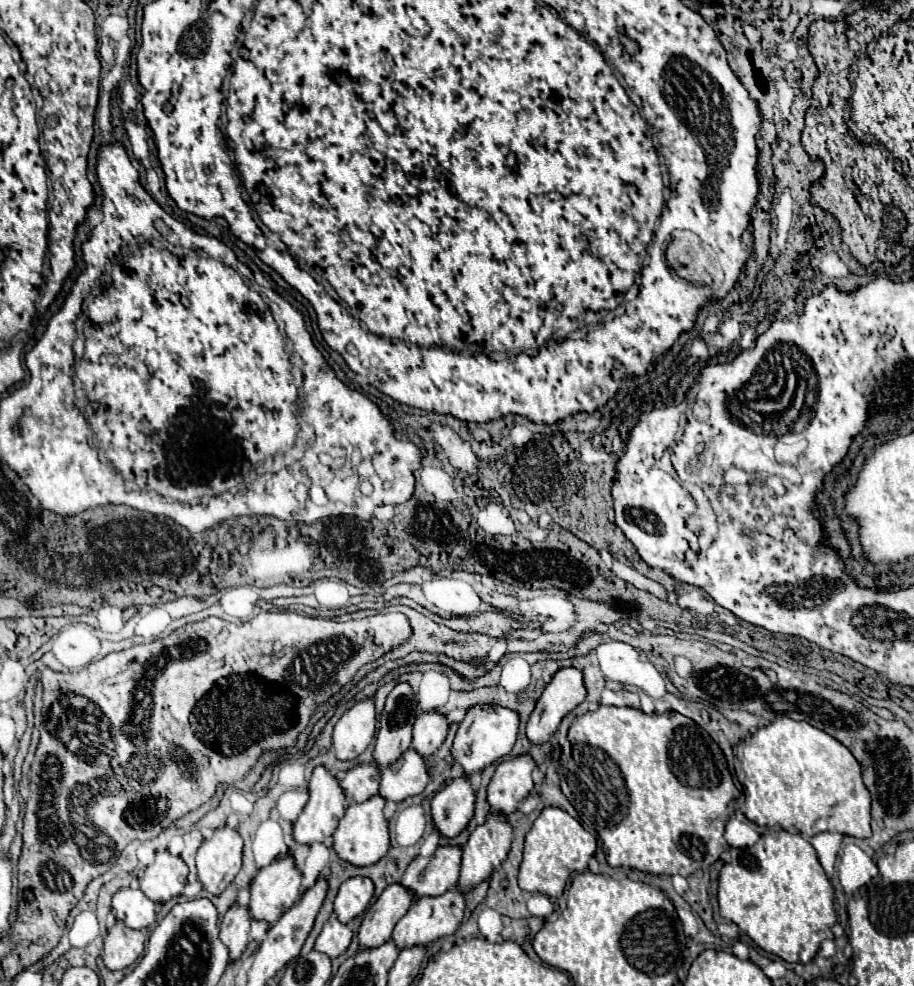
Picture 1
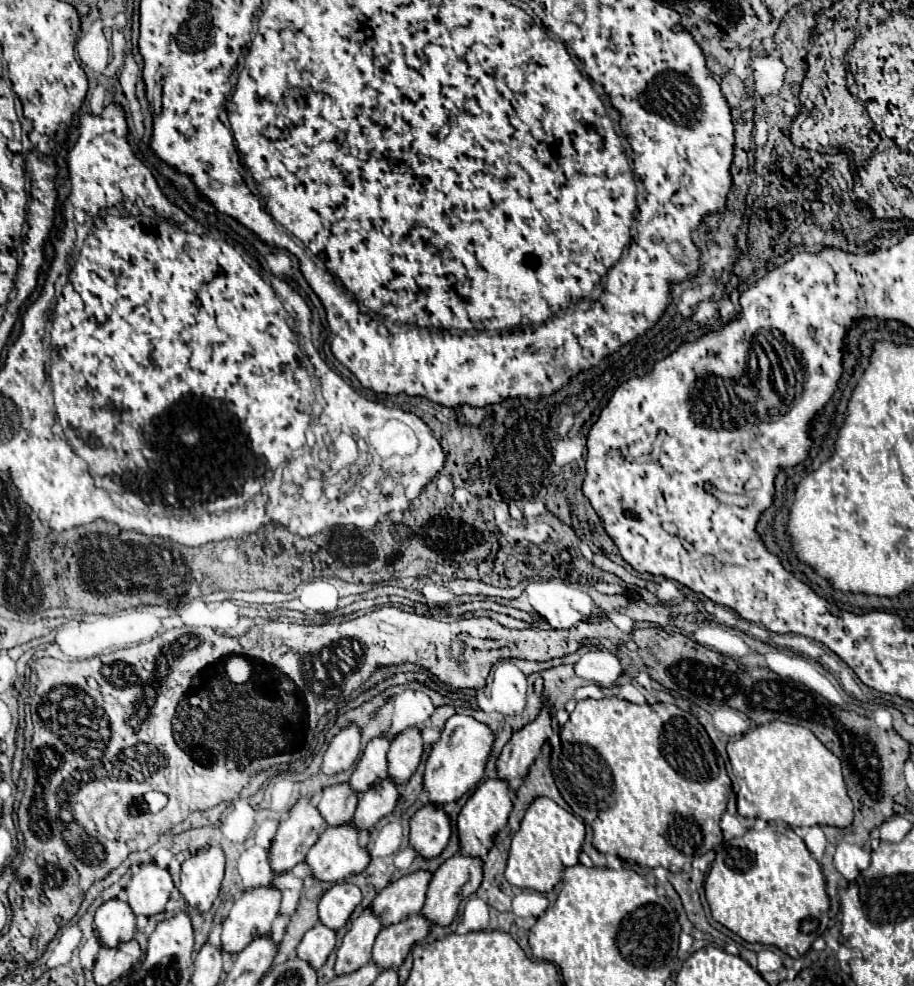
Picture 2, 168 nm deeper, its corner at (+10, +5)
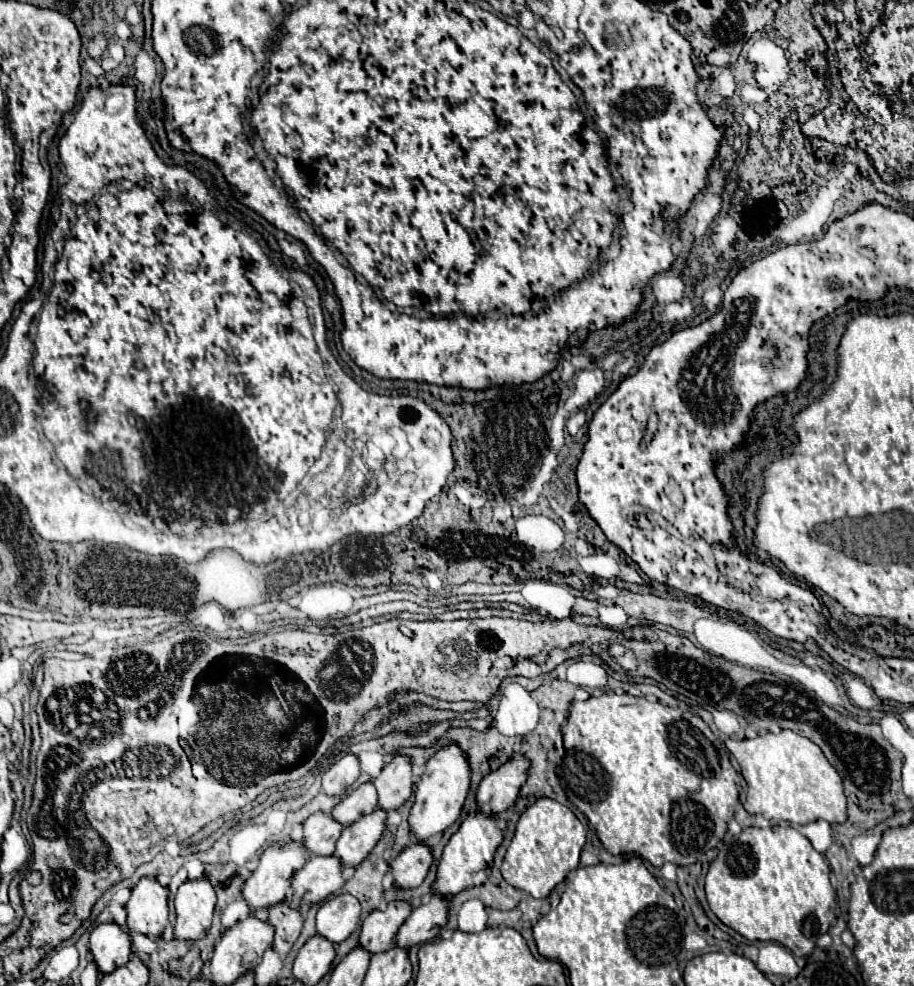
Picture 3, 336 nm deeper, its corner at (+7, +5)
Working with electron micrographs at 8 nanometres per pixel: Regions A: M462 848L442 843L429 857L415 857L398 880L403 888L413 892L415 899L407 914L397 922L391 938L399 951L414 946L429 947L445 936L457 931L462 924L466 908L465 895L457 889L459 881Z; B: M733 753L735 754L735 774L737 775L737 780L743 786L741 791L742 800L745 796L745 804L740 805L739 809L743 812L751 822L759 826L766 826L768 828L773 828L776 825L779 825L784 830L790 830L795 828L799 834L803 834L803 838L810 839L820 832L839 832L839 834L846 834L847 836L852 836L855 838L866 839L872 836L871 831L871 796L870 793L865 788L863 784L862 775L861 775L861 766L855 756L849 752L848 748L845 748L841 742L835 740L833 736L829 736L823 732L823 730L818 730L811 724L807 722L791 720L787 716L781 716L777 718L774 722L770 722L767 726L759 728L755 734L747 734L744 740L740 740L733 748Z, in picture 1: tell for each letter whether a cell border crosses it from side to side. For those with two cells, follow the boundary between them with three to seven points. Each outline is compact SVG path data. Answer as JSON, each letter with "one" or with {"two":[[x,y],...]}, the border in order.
{"A":{"two":[[456,887],[452,887],[441,895],[424,896],[415,900]]},"B":"one"}

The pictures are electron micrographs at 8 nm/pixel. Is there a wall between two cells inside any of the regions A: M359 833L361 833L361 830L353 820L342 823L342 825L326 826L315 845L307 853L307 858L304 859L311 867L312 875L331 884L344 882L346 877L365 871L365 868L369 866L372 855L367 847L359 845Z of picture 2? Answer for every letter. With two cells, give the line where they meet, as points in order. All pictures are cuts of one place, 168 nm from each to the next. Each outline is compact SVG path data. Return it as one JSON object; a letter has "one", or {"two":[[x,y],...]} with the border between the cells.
{"A":"one"}

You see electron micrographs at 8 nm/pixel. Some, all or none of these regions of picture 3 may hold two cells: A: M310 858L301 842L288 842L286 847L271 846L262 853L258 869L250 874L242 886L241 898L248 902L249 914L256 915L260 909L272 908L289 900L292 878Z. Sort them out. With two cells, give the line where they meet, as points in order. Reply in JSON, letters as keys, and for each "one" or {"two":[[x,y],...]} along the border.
{"A":"one"}

